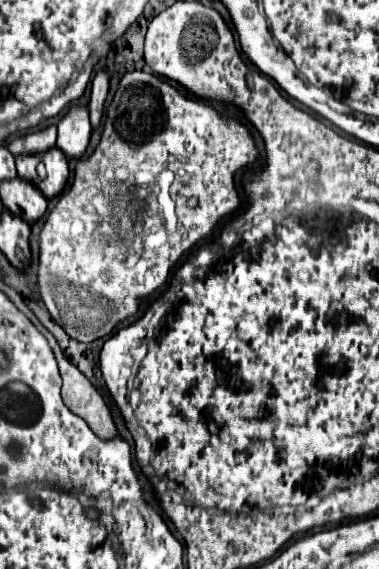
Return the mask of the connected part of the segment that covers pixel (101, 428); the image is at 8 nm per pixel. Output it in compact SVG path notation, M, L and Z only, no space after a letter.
M48 342L48 344L54 350L54 356L56 356L58 368L60 368L60 376L64 382L62 384L64 404L74 414L84 418L86 424L90 426L90 430L96 436L102 436L102 440L112 440L114 436L118 436L112 416L108 412L108 406L104 404L104 400L96 392L96 388L90 384L90 380L74 364L70 364L66 360L58 342Z

